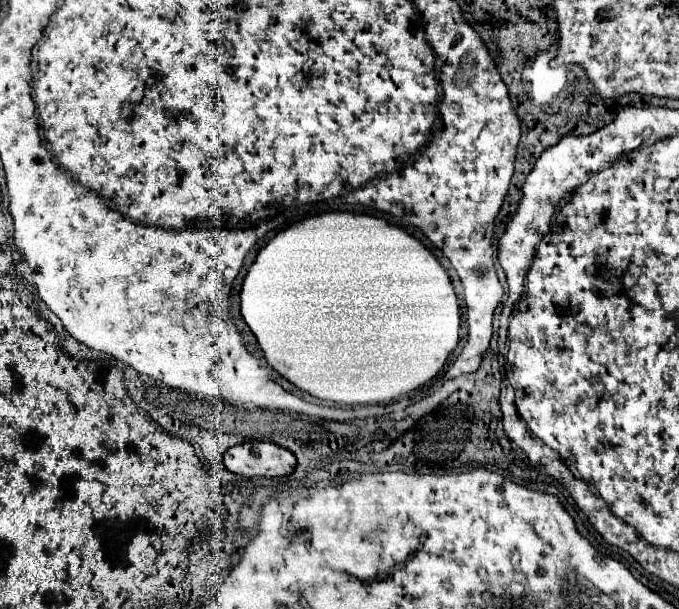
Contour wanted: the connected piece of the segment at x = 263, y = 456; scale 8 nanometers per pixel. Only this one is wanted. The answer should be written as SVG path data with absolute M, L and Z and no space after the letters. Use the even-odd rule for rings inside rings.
M245 441L225 453L225 465L231 473L245 477L283 477L295 469L297 459L275 443Z

